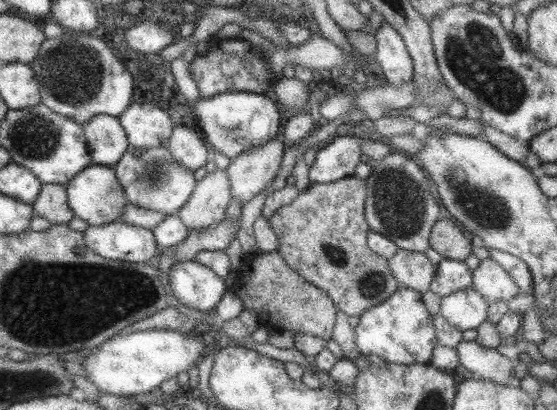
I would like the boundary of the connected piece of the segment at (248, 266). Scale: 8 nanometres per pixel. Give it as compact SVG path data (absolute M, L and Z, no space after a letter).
M276 251L245 255L232 289L245 308L256 312L259 321L269 320L269 324L281 326L293 333L311 333L324 341L331 339L338 311L335 304L323 290L291 270Z

